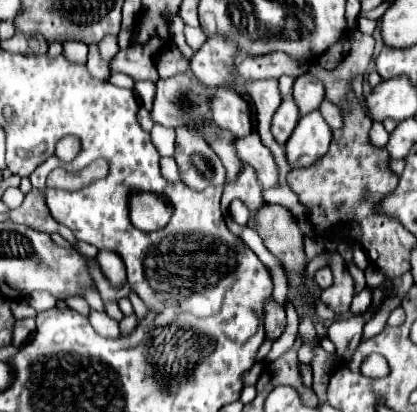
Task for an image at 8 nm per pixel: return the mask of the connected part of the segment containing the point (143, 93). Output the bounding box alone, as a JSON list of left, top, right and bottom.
[134,81,154,109]

